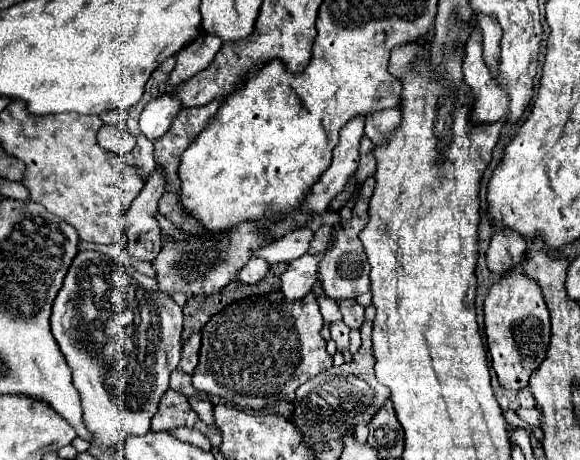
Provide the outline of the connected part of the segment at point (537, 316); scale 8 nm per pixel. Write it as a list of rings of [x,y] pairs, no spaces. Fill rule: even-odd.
[[[508,272],[502,276],[484,300],[484,332],[500,384],[514,392],[526,388],[530,374],[542,364],[550,344],[550,314],[538,284],[526,274]]]

